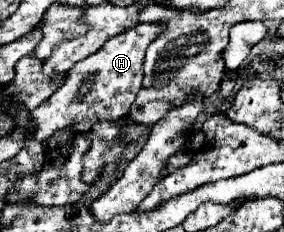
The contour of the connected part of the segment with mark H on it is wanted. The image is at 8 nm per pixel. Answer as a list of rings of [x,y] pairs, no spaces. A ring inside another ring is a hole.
[[[138,23],[136,27],[130,27],[128,31],[108,39],[108,43],[104,43],[104,47],[88,59],[76,63],[76,67],[70,69],[64,85],[32,111],[32,119],[36,119],[36,139],[44,141],[56,129],[68,127],[68,123],[76,123],[76,129],[84,133],[96,121],[116,121],[120,119],[120,115],[126,115],[136,99],[136,93],[142,89],[144,53],[164,29],[164,23]],[[88,75],[94,75],[92,91],[82,101],[78,101],[76,91]]]

